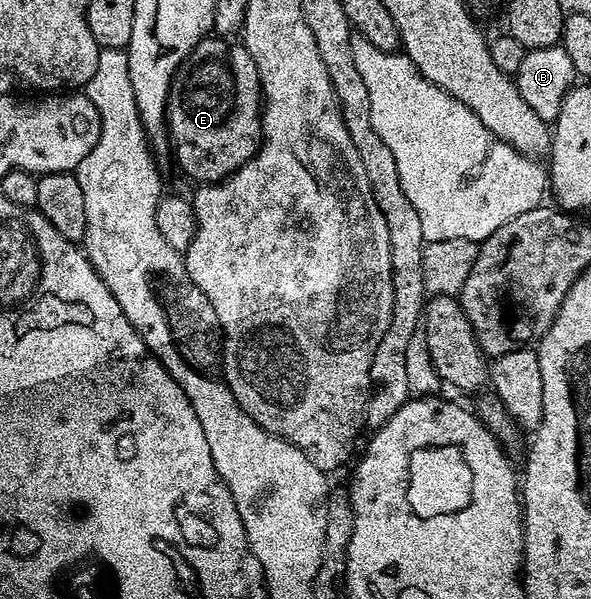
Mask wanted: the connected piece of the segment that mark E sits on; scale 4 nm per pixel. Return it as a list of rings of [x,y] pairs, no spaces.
[[[205,37],[200,40],[200,46],[194,48],[186,58],[184,64],[176,70],[170,85],[168,94],[168,117],[166,120],[166,130],[170,140],[170,151],[176,154],[176,163],[192,179],[197,179],[197,184],[218,183],[228,175],[233,175],[241,165],[255,157],[256,152],[260,150],[260,112],[262,110],[262,96],[260,93],[260,78],[258,69],[250,57],[250,53],[239,42],[233,41],[228,37]]]

